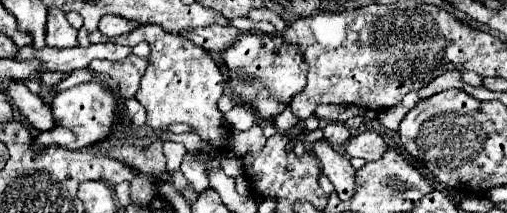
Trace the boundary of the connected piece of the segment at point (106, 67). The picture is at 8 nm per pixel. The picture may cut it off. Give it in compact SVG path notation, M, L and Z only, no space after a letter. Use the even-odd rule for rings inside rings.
M130 54L128 58L120 60L120 62L110 62L110 60L94 60L88 68L96 70L96 72L104 72L110 74L118 86L120 86L120 96L122 98L134 98L138 84L142 80L142 74L146 72L148 60L146 58L138 58L134 54Z

